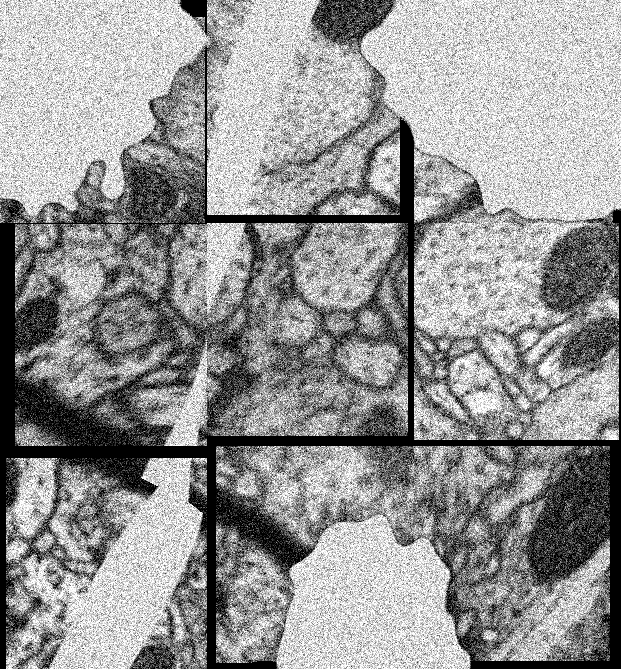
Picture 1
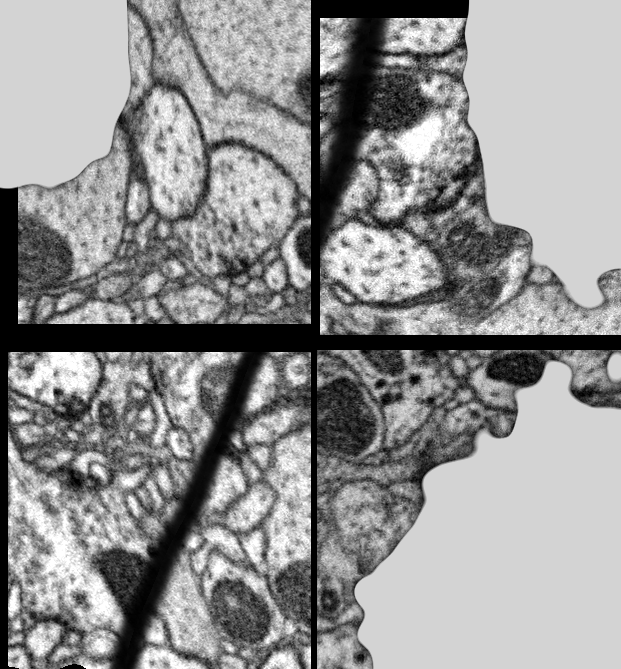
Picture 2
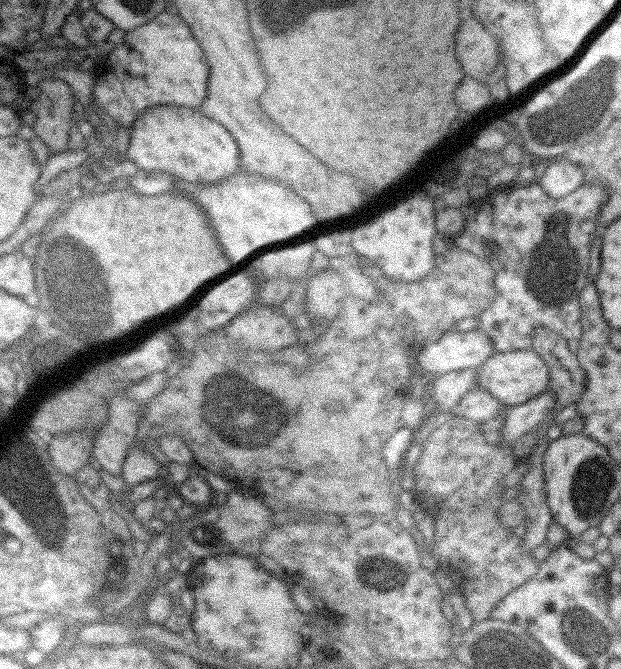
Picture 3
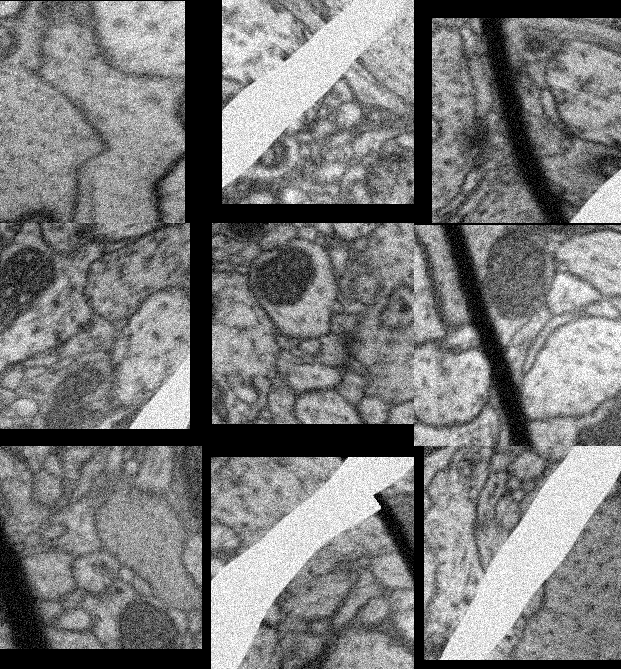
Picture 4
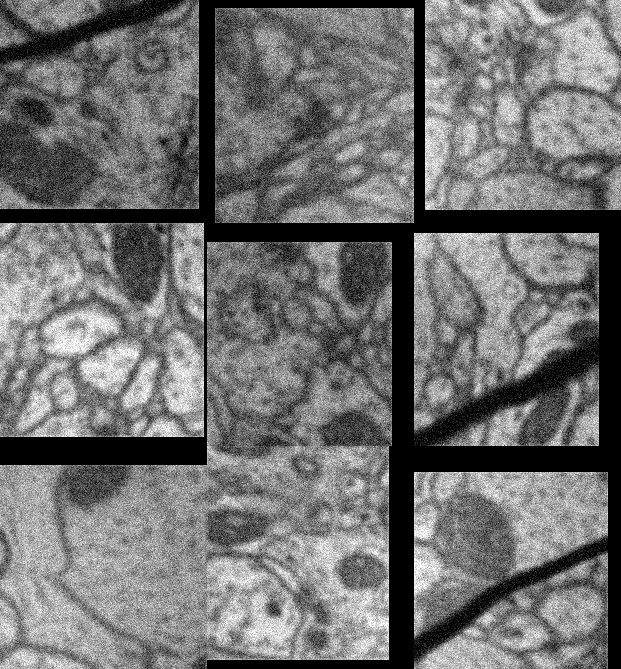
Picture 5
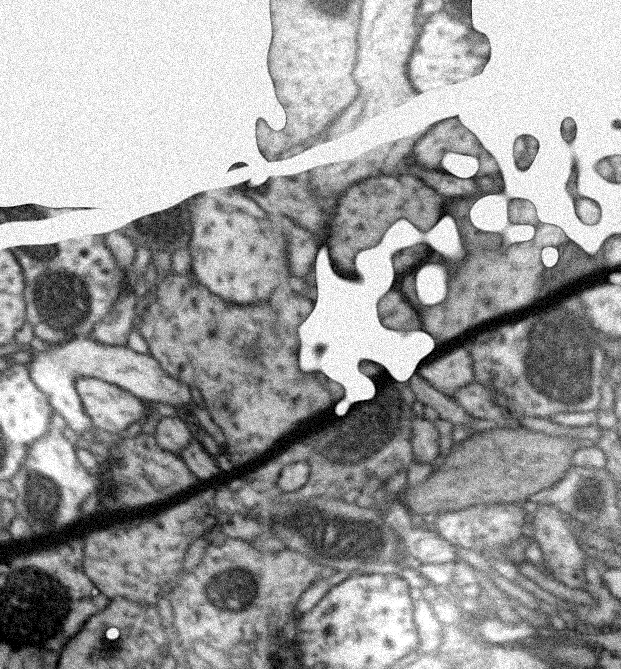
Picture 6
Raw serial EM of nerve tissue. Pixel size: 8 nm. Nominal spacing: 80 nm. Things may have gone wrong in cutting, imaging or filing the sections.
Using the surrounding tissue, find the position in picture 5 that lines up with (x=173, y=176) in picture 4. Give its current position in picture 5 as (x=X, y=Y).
(x=612, y=70)

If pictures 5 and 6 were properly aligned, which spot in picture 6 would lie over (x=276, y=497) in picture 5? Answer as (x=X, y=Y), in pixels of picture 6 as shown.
(x=323, y=512)

